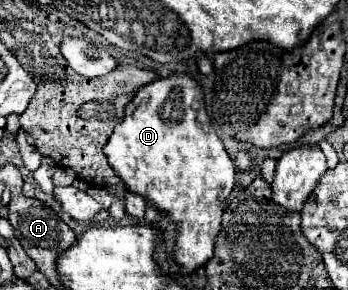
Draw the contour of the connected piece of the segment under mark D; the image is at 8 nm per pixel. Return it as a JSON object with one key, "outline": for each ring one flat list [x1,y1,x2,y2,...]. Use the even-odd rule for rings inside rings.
{"outline":[[171,72,167,78,155,78,155,82,141,86,133,100,125,106,123,122,115,126,103,152,109,158,111,168,127,184,127,190,143,196,179,222,179,234,175,236,175,258,183,272,193,272,189,268,203,266,213,256,213,240,221,230,225,198,235,184,235,166,207,116,203,88,199,82,191,74]]}

